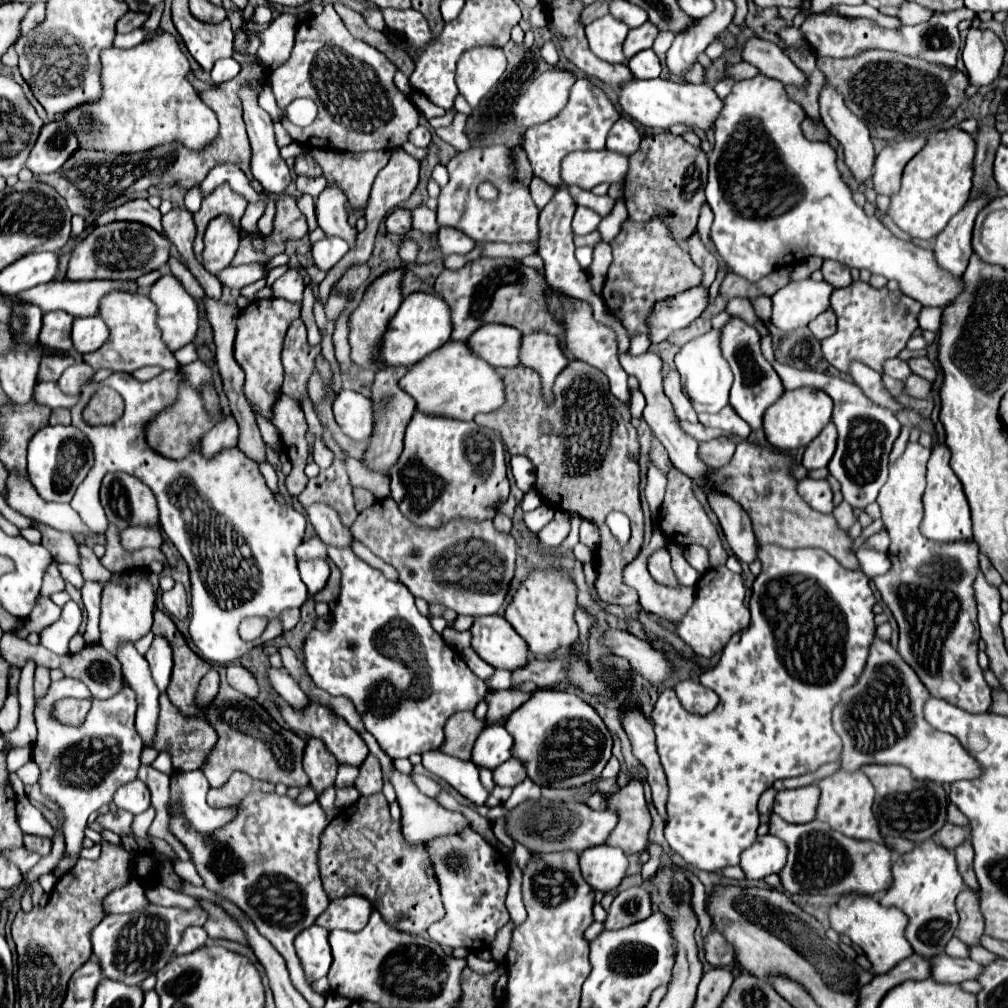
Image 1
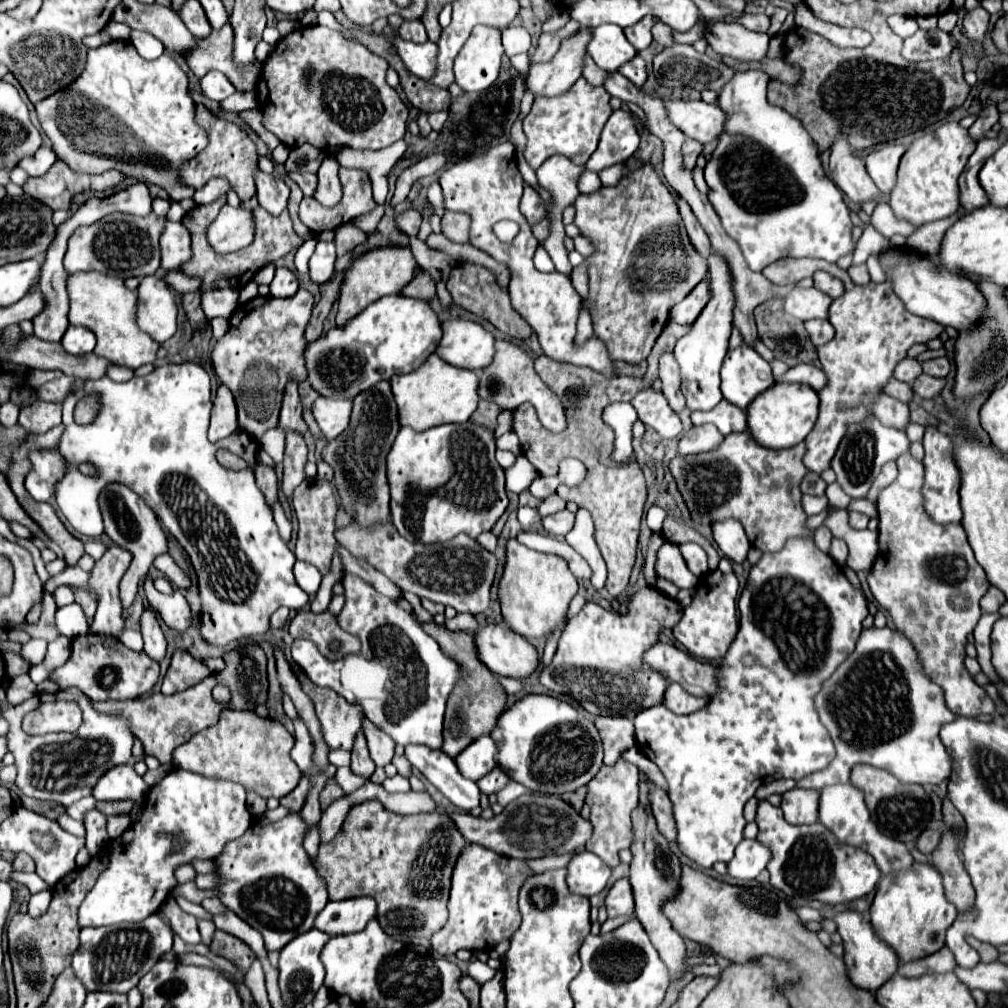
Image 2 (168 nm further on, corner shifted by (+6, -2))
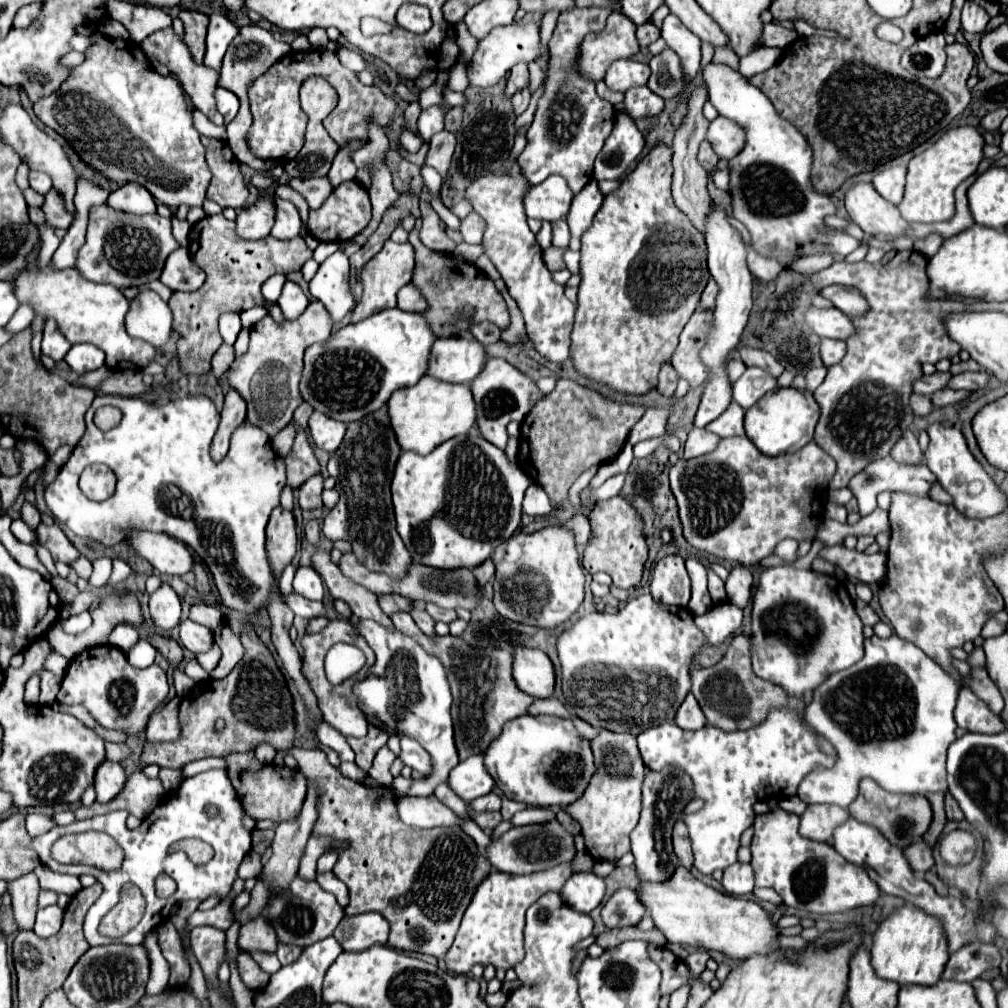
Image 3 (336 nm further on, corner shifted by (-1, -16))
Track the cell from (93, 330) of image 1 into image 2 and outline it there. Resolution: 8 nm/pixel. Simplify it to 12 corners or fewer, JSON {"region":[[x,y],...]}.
{"region":[[69,326],[61,344],[69,354],[89,354],[95,334]]}

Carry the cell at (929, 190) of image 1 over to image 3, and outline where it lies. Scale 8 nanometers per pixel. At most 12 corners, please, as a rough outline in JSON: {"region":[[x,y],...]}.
{"region":[[958,126],[908,164],[908,222],[954,216],[954,190],[978,170],[984,136]]}

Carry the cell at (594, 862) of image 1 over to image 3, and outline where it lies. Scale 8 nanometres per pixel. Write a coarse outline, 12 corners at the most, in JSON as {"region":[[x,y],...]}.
{"region":[[594,872],[566,880],[560,896],[570,908],[590,914],[606,884]]}

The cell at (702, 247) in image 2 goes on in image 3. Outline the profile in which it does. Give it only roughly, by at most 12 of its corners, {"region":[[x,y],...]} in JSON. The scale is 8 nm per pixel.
{"region":[[706,88],[690,94],[688,120],[674,136],[676,206],[704,234],[708,172],[696,154],[706,138]]}

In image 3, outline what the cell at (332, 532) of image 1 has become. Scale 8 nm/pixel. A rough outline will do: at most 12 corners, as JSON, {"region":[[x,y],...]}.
{"region":[[410,610],[428,638],[436,638],[434,620],[424,610]]}

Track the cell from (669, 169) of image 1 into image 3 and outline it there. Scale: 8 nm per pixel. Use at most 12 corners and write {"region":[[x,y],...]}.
{"region":[[708,140],[700,144],[698,160],[712,172],[718,164],[718,156]]}

